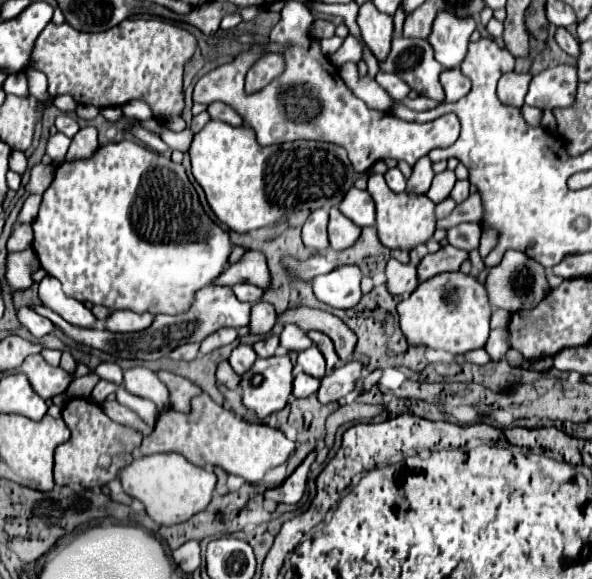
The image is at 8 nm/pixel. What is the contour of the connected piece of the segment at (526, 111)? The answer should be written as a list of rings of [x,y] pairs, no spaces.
[[[522,105],[522,117],[530,123],[530,125],[540,125],[540,117],[542,117],[542,111],[536,109],[536,107],[528,107],[528,105]]]

